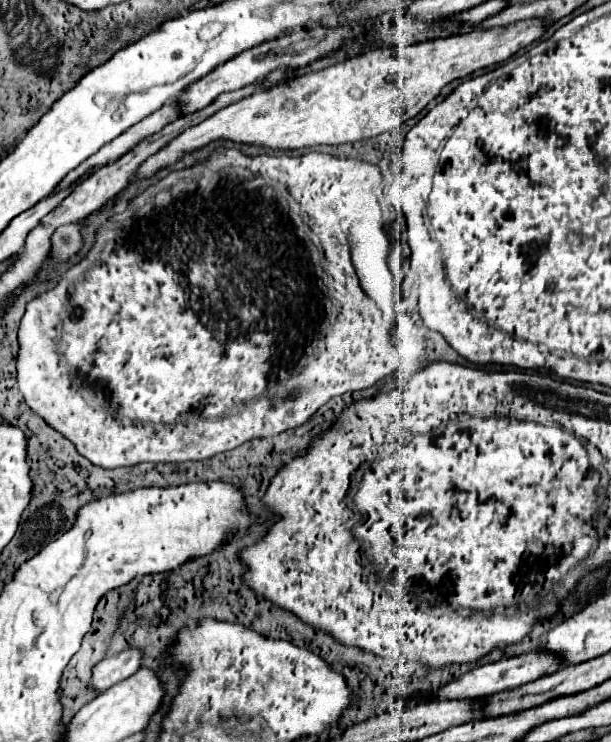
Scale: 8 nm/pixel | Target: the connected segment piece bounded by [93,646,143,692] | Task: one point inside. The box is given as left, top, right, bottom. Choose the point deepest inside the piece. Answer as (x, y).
(114, 668)

